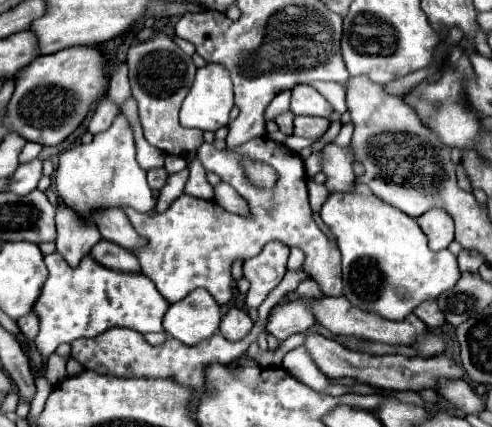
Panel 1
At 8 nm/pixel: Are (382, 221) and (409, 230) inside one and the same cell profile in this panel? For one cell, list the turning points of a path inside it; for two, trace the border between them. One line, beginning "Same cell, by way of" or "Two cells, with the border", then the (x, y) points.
Same cell, by way of (390, 228)

